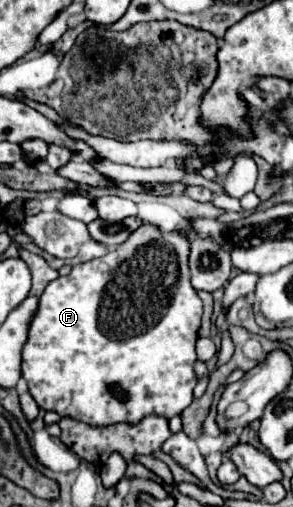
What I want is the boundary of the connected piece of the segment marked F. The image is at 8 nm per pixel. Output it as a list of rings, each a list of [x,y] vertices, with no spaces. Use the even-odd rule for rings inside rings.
[[[141,226],[137,228],[125,244],[121,244],[117,250],[107,252],[103,258],[95,258],[83,264],[73,266],[69,276],[59,276],[53,280],[43,296],[39,298],[39,308],[33,314],[29,322],[29,336],[23,346],[23,378],[29,384],[29,394],[37,402],[37,406],[45,412],[57,412],[59,416],[69,416],[73,420],[81,420],[85,424],[93,426],[109,426],[109,424],[139,424],[145,416],[157,414],[171,420],[173,416],[179,416],[191,402],[193,402],[193,388],[197,384],[197,374],[193,370],[193,364],[197,362],[195,356],[195,340],[197,330],[201,326],[201,300],[195,292],[195,288],[189,282],[189,268],[187,268],[187,256],[189,256],[189,242],[187,236],[181,232],[161,232],[155,226]]]

